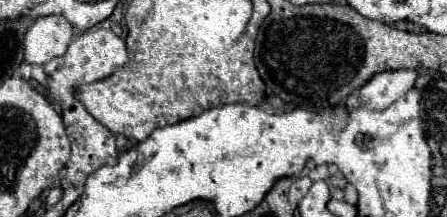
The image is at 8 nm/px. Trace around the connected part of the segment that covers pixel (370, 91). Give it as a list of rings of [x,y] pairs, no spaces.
[[[400,69],[400,71],[382,71],[374,75],[360,91],[358,97],[362,105],[370,109],[386,109],[396,99],[400,99],[406,91],[412,89],[416,81],[416,71]]]

